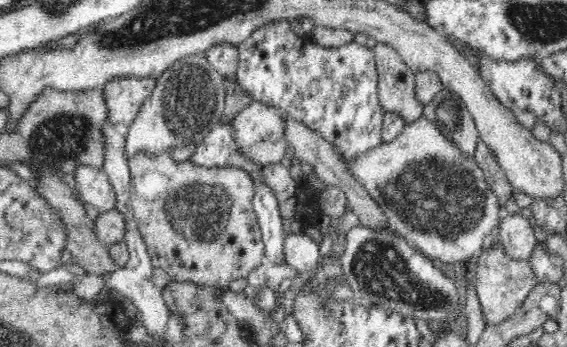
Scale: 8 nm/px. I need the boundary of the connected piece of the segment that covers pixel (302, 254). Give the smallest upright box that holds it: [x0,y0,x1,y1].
[284,229,320,273]

